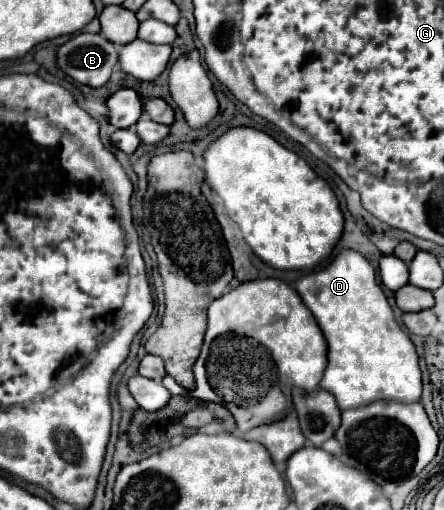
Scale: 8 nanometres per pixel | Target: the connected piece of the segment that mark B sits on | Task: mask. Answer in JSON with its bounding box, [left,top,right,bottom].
[57,33,119,87]

